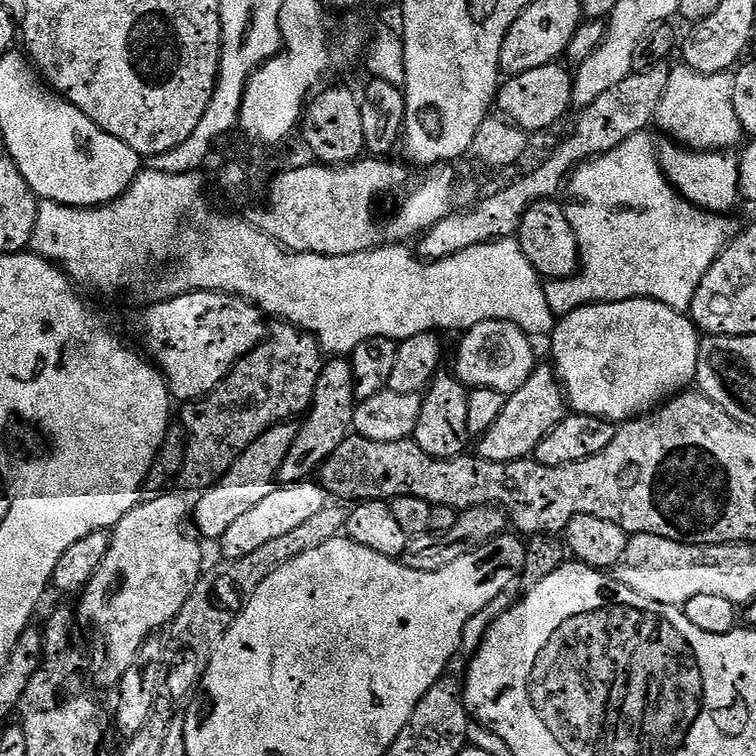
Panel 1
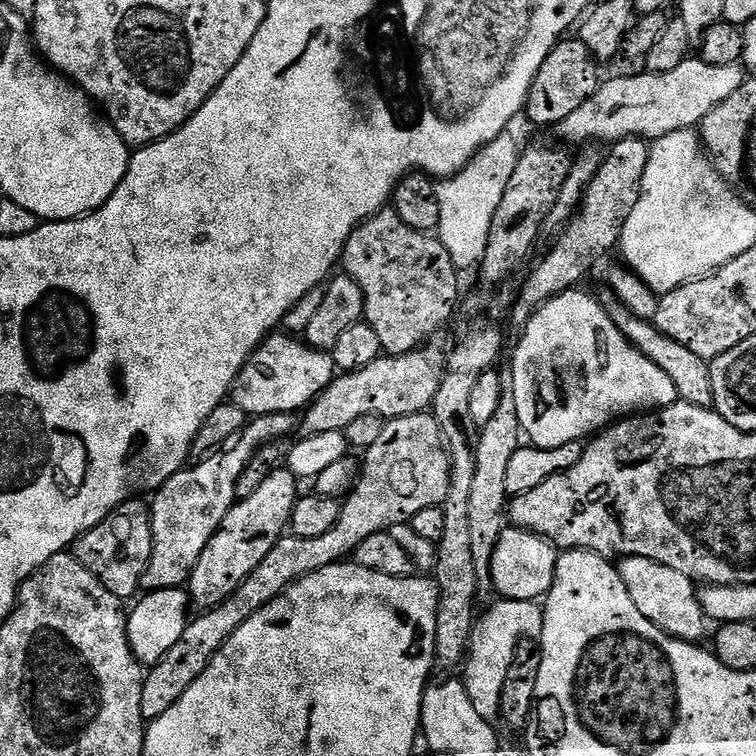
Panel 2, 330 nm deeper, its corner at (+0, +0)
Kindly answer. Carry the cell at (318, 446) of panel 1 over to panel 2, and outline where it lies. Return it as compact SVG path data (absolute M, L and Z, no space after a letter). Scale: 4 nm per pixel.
M281 466L275 468L270 478L264 479L262 486L258 486L250 498L242 498L233 504L188 576L186 591L193 609L207 610L226 603L230 594L234 594L234 590L238 590L238 586L258 570L262 558L274 550L292 523L292 511L298 499L296 484L297 476L287 466Z

